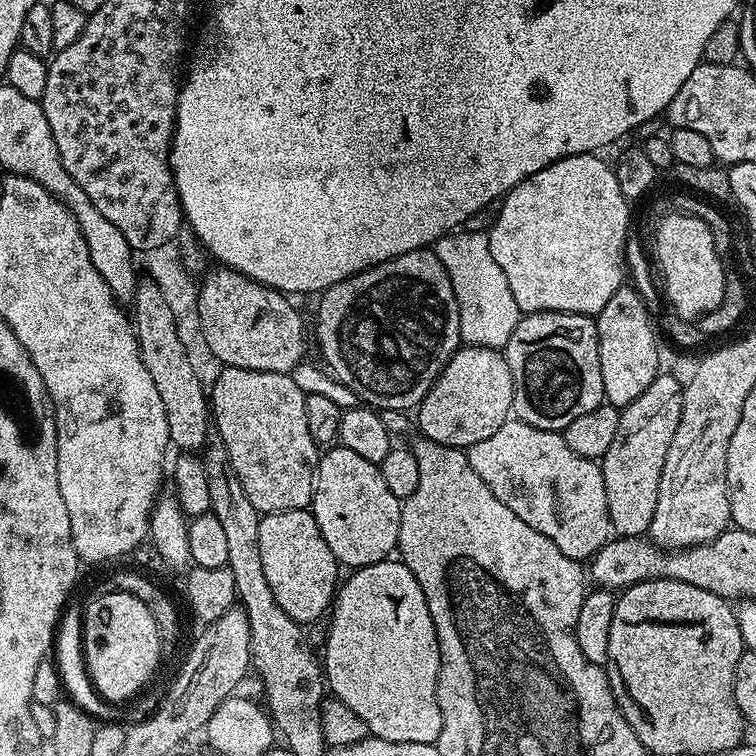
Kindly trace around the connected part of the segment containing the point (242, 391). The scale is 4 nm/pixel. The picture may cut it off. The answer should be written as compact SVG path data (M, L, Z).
M226 367L219 371L212 388L210 384L210 416L254 510L267 514L307 509L312 503L318 449L306 426L304 393L287 372Z

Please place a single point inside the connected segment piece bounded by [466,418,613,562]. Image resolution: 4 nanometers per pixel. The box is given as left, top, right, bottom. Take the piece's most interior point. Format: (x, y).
(561, 494)

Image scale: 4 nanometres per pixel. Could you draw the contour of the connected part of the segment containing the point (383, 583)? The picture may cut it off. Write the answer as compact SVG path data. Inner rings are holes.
M396 558L379 560L365 568L355 569L348 581L339 585L333 599L330 617L332 625L328 628L328 641L324 644L324 656L322 652L322 671L326 677L327 687L331 695L337 700L346 702L362 722L366 722L369 733L377 740L386 742L422 742L423 744L435 744L438 734L442 734L442 710L438 702L436 687L438 686L438 670L440 669L440 651L438 650L438 638L434 630L434 622L430 618L430 610L426 606L426 594L422 594L422 586L418 586L418 578L410 574L410 570L403 562Z

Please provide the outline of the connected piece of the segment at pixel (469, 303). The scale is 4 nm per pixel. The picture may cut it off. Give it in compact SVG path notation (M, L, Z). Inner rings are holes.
M453 230L436 241L434 251L450 278L458 302L461 341L474 348L503 349L522 313L518 302L514 302L514 294L510 294L510 282L506 282L502 266L498 266L494 254L490 254L487 235Z

